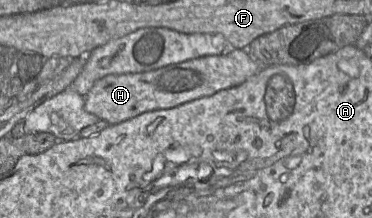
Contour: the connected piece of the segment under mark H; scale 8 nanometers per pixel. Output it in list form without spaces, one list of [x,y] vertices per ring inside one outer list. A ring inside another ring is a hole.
[[[228,49],[220,55],[195,58],[148,72],[110,74],[95,82],[84,97],[84,109],[114,125],[145,112],[174,108],[238,86],[256,75],[261,68],[248,50]]]

